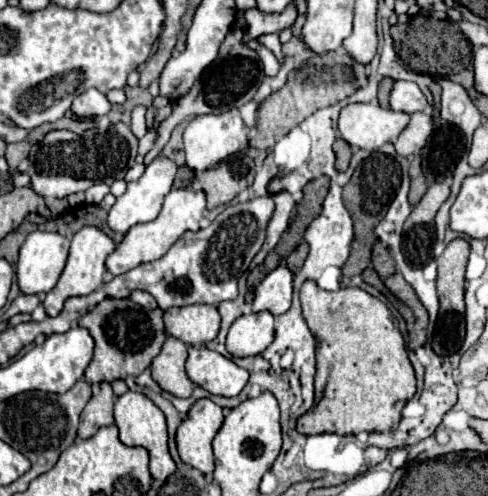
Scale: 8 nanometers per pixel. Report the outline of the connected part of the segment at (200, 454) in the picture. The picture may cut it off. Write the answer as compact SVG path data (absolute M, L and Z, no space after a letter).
M203 398L193 404L187 418L177 428L179 458L185 464L201 470L205 476L213 476L215 470L211 442L223 426L223 418L223 410L211 400Z

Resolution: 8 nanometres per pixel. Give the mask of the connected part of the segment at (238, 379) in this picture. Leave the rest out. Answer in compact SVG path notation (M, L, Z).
M205 346L189 348L187 376L207 392L227 398L237 396L249 380L249 372L245 368L239 368L233 360Z

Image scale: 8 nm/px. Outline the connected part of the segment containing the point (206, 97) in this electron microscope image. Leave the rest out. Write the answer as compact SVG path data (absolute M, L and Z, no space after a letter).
M233 28L233 32L229 32L229 36L225 36L225 40L223 40L217 60L199 76L199 80L191 88L191 92L173 104L173 114L165 122L159 124L159 138L155 140L155 146L149 150L149 154L145 156L145 164L153 162L161 154L163 146L167 144L167 140L171 136L171 130L179 122L191 120L191 118L201 116L201 114L221 114L229 108L239 108L245 102L251 102L255 98L259 84L263 82L261 78L265 78L265 74L261 72L257 52L251 50L249 46L245 46L241 42L241 30Z

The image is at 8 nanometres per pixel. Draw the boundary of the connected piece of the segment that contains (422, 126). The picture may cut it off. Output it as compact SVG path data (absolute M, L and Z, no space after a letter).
M415 112L411 116L411 122L407 124L407 128L393 142L397 154L399 156L413 156L413 154L417 154L423 148L423 144L427 142L431 130L433 130L431 116L423 114L423 112Z

